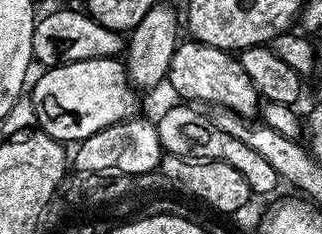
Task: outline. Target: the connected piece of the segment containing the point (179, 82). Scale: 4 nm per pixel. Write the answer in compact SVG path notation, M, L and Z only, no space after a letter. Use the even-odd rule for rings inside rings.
M187 38L177 46L173 62L169 62L166 83L171 84L172 90L184 101L228 108L244 118L254 117L254 112L256 115L261 108L259 91L255 89L253 82L249 82L249 74L241 70L239 59L232 53L222 52L220 48L205 46L198 40Z

